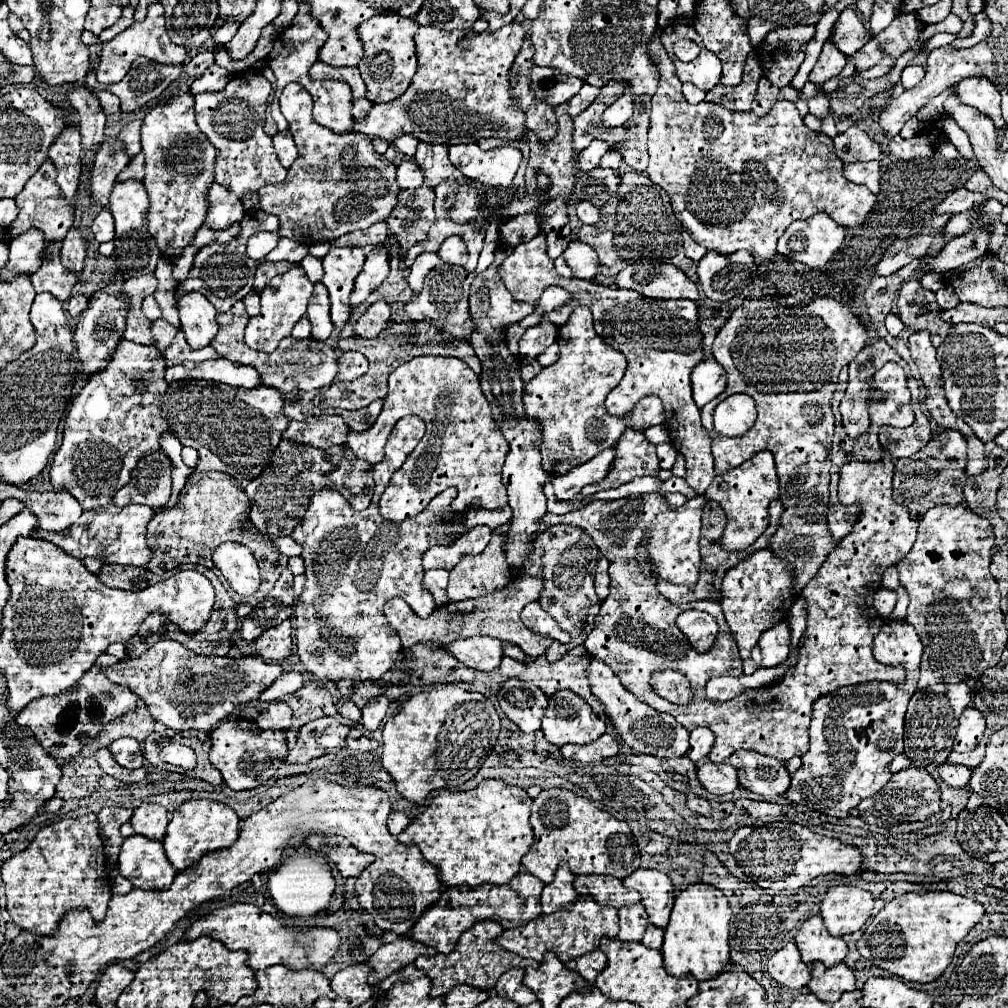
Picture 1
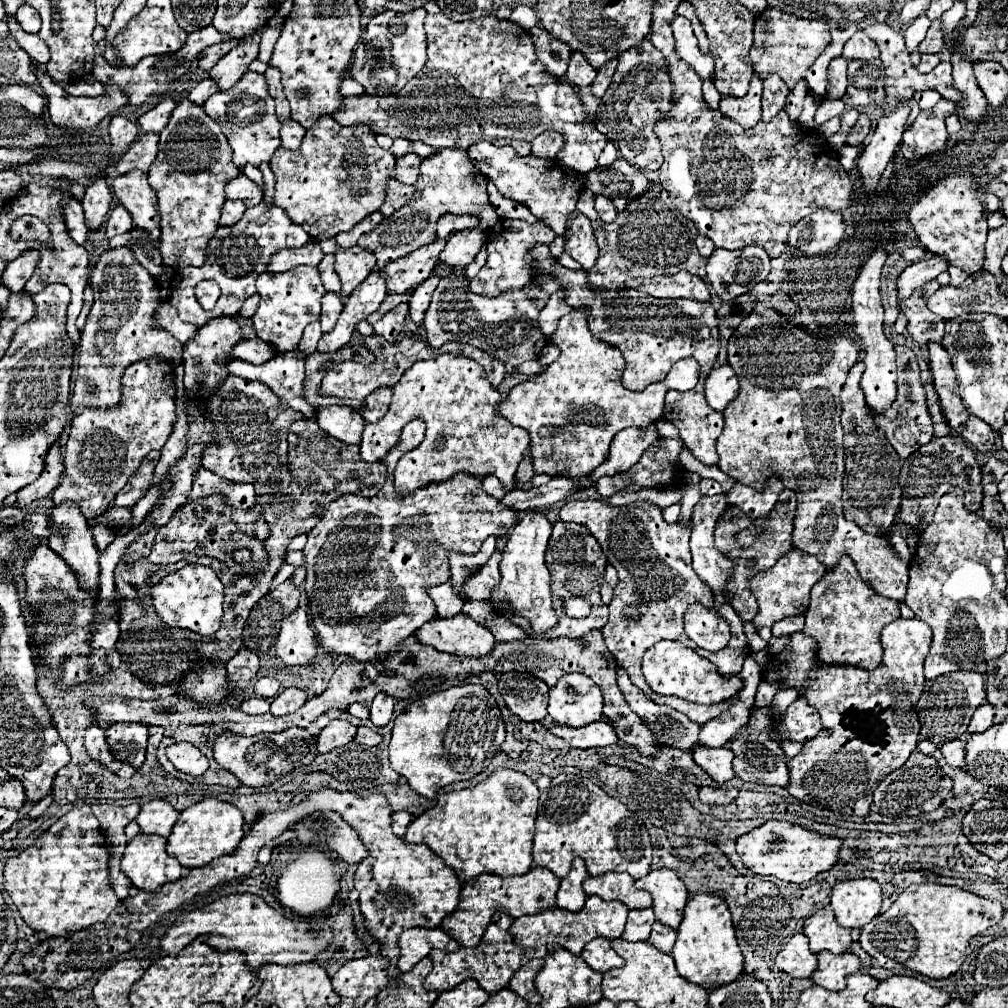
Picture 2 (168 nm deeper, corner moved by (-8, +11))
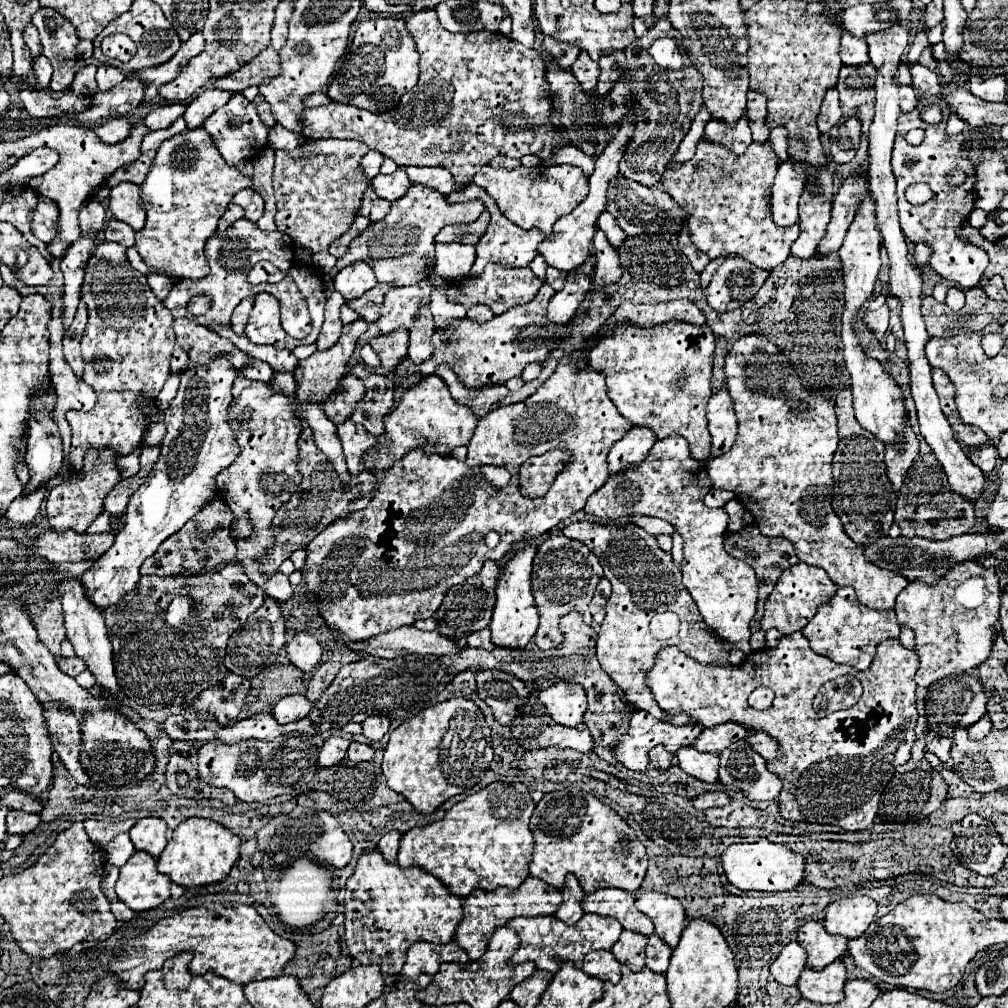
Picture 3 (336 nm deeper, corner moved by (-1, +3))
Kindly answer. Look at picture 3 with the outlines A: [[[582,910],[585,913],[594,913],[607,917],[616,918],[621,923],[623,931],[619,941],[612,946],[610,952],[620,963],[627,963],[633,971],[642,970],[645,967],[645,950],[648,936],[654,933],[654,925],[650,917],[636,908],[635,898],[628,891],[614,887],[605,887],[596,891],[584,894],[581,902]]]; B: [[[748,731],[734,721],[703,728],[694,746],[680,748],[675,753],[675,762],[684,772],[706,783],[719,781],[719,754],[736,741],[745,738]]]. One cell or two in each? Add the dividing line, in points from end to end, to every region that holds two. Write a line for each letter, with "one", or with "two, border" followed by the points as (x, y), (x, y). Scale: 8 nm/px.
A: two, border (623, 929), (634, 930), (647, 936)
B: two, border (692, 746), (703, 752), (715, 752), (718, 754)

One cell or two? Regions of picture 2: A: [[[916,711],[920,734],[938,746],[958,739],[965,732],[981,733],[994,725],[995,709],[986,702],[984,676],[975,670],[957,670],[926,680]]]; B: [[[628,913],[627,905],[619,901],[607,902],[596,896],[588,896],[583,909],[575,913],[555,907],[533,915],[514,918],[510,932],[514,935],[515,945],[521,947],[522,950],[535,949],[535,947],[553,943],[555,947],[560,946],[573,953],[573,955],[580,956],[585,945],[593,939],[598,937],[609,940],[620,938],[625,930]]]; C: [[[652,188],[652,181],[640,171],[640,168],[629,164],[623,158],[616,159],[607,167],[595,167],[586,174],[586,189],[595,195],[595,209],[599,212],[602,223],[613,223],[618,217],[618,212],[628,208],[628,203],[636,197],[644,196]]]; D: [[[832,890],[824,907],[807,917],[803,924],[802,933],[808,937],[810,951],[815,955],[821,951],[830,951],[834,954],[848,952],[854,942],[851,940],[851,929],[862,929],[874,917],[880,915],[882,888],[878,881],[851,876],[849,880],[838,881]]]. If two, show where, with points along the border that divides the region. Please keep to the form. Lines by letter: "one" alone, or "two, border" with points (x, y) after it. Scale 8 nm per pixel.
A: two, border (985, 703), (972, 714), (967, 725), (968, 731)
B: one
C: two, border (595, 196), (597, 194), (606, 196), (618, 211)
D: two, border (828, 901), (834, 918), (842, 926), (851, 928)

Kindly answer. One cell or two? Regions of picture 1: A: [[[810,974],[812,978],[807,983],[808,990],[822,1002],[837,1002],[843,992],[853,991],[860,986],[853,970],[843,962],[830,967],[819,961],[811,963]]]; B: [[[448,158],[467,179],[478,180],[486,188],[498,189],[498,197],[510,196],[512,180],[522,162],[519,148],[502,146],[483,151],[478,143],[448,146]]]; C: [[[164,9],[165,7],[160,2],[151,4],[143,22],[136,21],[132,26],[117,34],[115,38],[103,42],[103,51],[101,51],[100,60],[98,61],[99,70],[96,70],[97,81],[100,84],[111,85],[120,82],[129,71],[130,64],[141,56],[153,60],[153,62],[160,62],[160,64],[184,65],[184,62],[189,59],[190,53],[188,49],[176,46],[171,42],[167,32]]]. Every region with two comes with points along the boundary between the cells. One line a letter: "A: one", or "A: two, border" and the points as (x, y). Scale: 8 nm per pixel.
A: one
B: one
C: one

